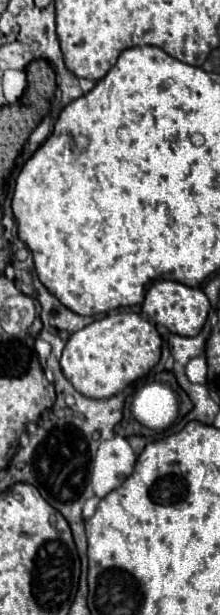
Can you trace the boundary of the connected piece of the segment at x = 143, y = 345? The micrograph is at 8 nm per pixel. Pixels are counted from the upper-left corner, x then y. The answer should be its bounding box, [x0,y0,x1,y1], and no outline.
[61,313,161,399]

